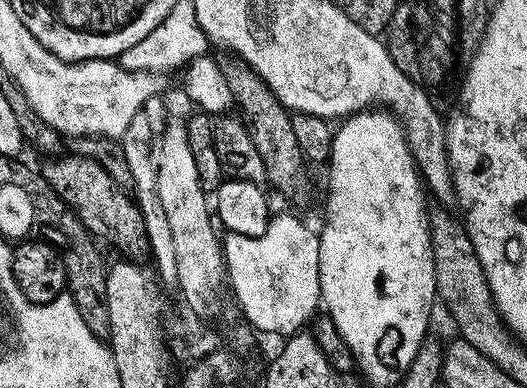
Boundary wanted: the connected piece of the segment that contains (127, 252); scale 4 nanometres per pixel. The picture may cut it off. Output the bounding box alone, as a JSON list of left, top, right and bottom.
[41,154,151,262]

